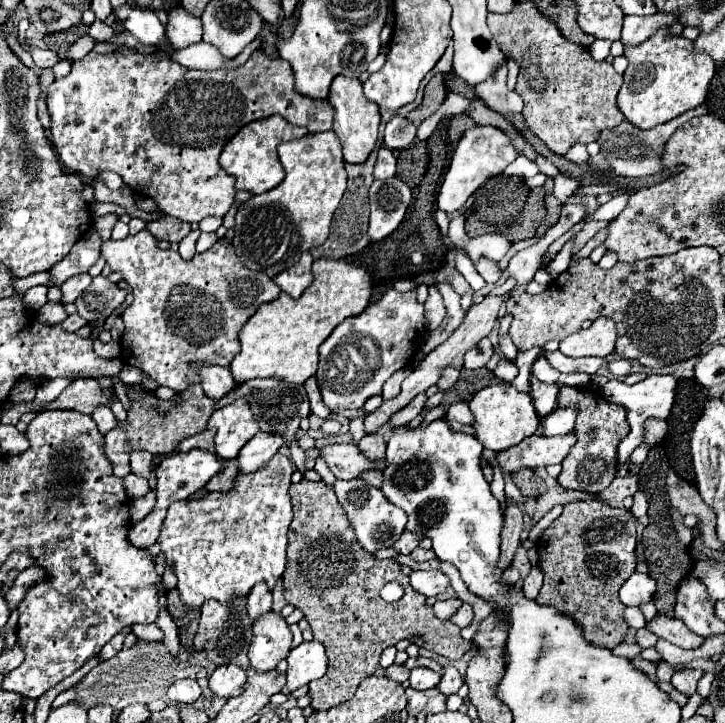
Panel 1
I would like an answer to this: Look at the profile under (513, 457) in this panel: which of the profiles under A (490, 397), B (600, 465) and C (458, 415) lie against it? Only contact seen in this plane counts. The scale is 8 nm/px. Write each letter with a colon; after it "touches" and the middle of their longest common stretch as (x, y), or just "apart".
A: touches (516, 444)
B: touches (571, 447)
C: apart

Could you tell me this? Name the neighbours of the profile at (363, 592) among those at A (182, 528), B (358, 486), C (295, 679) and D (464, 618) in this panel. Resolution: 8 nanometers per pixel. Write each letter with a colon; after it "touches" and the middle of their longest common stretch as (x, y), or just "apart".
A: touches (288, 529)
B: touches (349, 523)
C: touches (326, 657)
D: touches (454, 623)

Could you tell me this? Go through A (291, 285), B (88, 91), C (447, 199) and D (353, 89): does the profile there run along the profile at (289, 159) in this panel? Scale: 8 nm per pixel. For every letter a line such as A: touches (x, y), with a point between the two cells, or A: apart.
A: touches (292, 264)
B: touches (319, 131)
C: apart
D: touches (339, 144)

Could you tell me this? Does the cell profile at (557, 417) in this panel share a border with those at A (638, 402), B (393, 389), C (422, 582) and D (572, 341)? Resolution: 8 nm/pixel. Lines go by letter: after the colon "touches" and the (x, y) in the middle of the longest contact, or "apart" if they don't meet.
A: apart
B: apart
C: apart
D: apart

